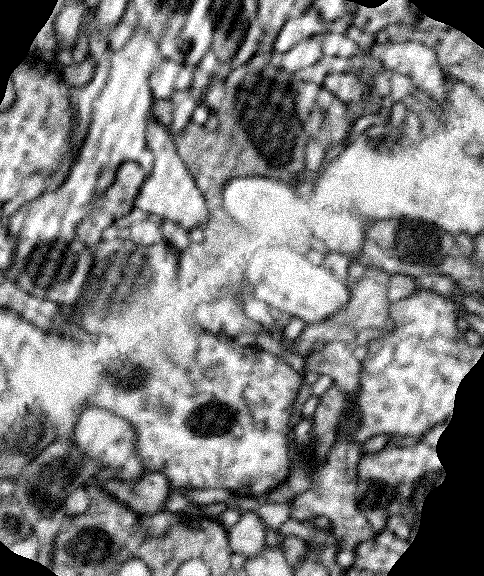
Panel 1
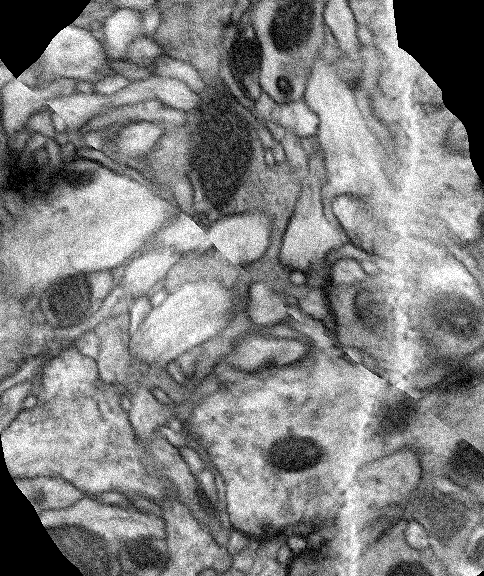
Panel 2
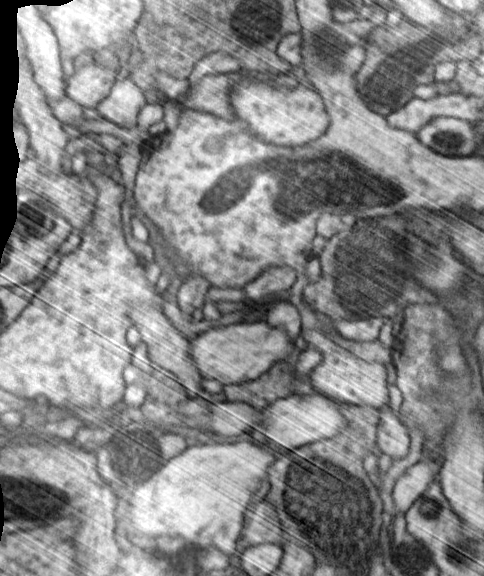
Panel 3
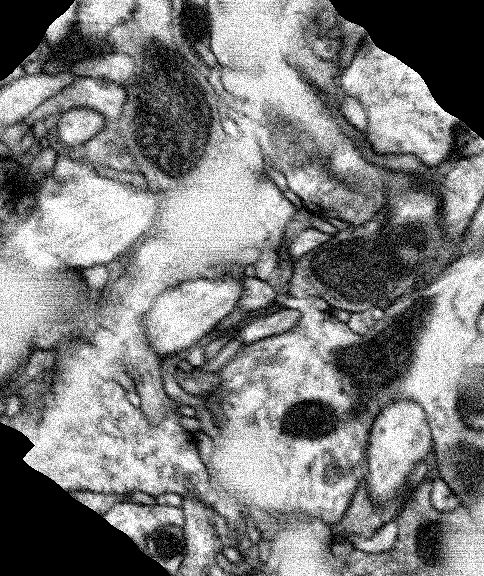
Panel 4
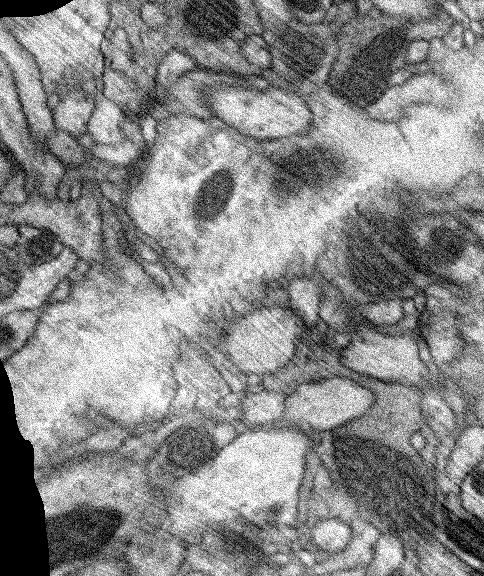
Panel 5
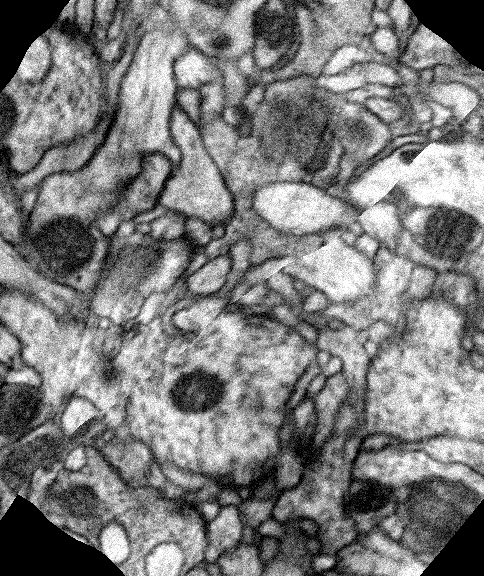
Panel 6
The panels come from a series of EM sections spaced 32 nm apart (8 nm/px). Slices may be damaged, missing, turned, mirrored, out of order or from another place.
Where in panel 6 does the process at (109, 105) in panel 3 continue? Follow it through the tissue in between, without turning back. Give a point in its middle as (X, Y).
(226, 526)

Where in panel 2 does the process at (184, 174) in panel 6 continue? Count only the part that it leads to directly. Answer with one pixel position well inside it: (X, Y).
(310, 232)

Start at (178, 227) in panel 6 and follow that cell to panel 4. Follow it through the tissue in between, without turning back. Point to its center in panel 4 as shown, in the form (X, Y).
(311, 238)

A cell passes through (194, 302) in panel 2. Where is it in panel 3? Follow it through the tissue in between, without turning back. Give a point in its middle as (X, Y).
(235, 355)

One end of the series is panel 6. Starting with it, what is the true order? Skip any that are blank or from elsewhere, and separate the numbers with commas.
6, 1, 2, 5, 4, 3

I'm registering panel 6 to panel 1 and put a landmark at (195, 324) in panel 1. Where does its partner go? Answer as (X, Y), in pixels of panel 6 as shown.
(169, 326)

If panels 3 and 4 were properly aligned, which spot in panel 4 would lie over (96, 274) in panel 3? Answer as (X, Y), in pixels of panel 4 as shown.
(161, 462)

